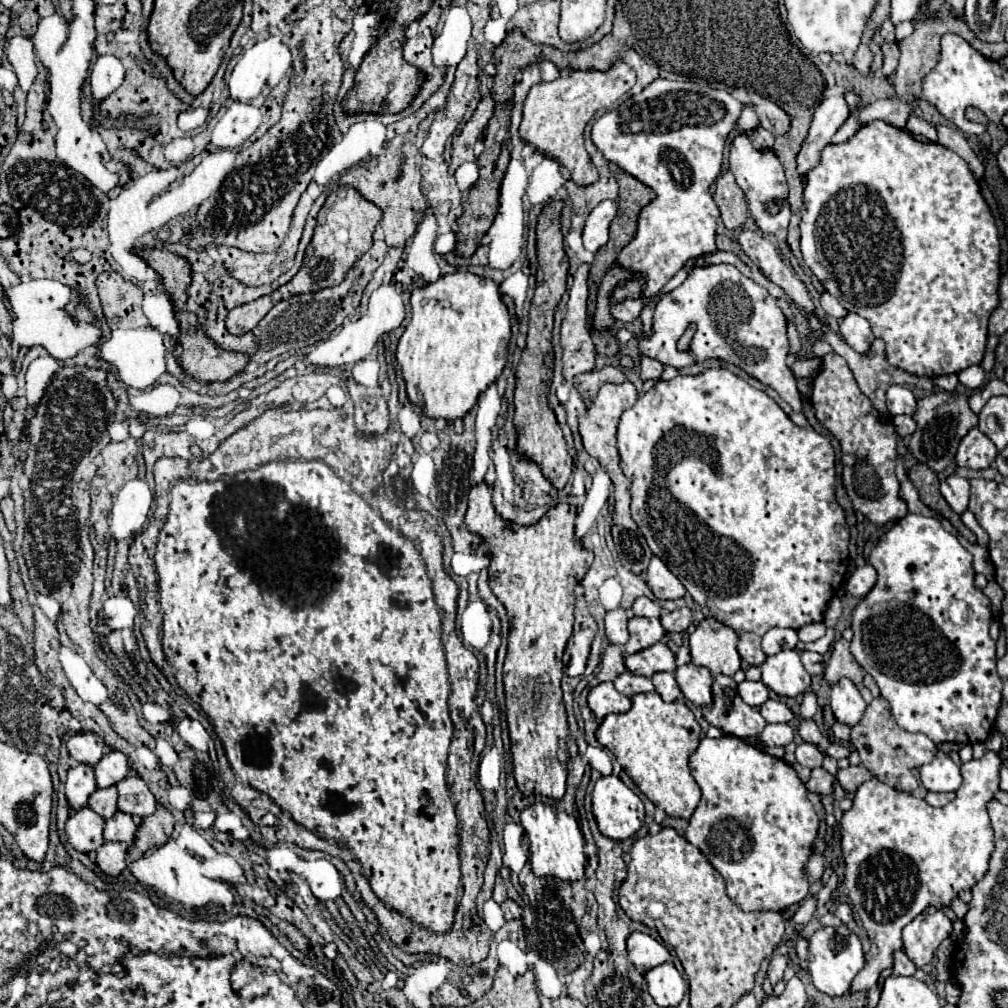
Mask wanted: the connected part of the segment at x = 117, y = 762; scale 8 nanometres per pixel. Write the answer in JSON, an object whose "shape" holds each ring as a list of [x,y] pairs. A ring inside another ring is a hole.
{"shape":[[[110,750],[94,766],[94,770],[96,770],[98,788],[106,788],[106,786],[118,784],[128,774],[128,758],[122,752],[118,752],[118,750]]]}

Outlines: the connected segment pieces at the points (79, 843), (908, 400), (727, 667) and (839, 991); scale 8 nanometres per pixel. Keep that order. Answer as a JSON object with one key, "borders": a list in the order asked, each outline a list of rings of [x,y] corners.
{"borders":[[[[88,806],[74,810],[66,820],[68,842],[78,852],[90,854],[94,848],[98,848],[98,844],[104,842],[102,832],[104,832],[104,818],[98,816]]],[[[892,384],[886,390],[886,406],[888,406],[888,412],[892,416],[898,416],[898,414],[912,416],[914,408],[916,408],[916,398],[908,386]]],[[[704,618],[702,622],[698,622],[694,634],[690,636],[690,654],[692,654],[692,662],[698,666],[706,666],[710,672],[714,674],[726,674],[732,676],[734,672],[740,670],[740,654],[736,650],[738,646],[738,632],[724,626],[722,622],[718,622],[716,618]]],[[[846,926],[820,928],[808,942],[810,942],[808,972],[812,976],[814,986],[828,996],[838,996],[838,998],[850,996],[856,976],[866,968],[866,954],[862,950],[858,936],[852,934]]]]}

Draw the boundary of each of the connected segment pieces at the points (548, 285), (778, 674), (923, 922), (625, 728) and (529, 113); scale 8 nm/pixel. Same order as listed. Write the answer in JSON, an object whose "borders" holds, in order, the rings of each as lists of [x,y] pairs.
{"borders":[[[[554,200],[544,206],[542,214],[538,216],[536,226],[536,248],[538,248],[538,272],[536,272],[536,292],[530,306],[530,330],[528,330],[528,344],[522,352],[522,360],[516,368],[516,394],[514,394],[514,426],[518,432],[518,452],[526,458],[534,460],[542,474],[552,482],[554,488],[564,488],[570,474],[572,474],[572,456],[568,454],[568,446],[562,434],[562,428],[556,420],[554,410],[546,400],[546,384],[544,372],[548,370],[548,362],[552,362],[552,322],[554,310],[566,290],[566,274],[568,274],[568,256],[564,250],[564,236],[560,232],[560,212],[564,208],[562,200]]],[[[786,650],[774,656],[768,656],[762,668],[762,682],[780,696],[798,696],[810,688],[812,676],[800,662],[796,650]]],[[[930,908],[930,912],[922,912],[918,920],[912,920],[904,928],[904,952],[918,968],[924,968],[934,960],[940,942],[952,934],[954,924],[944,916],[944,912],[934,912],[934,908]]],[[[650,692],[650,694],[632,696],[632,708],[628,712],[608,714],[604,718],[604,722],[600,724],[600,728],[596,730],[596,738],[604,748],[608,748],[616,756],[618,764],[626,770],[626,774],[638,784],[638,788],[658,808],[662,808],[666,814],[676,816],[676,818],[690,818],[700,802],[700,788],[698,788],[696,780],[692,778],[692,774],[686,770],[686,764],[688,764],[690,754],[696,750],[696,746],[700,742],[700,730],[702,728],[696,720],[694,712],[690,710],[690,706],[684,700],[664,702],[658,692]]],[[[616,60],[604,72],[602,70],[572,70],[570,74],[560,74],[552,82],[538,82],[530,88],[528,98],[524,100],[524,120],[520,124],[520,136],[526,142],[534,144],[538,152],[550,154],[560,164],[564,164],[570,170],[572,180],[576,184],[592,184],[598,180],[598,170],[592,164],[592,160],[584,148],[584,128],[598,110],[610,110],[614,106],[614,102],[618,102],[634,84],[636,84],[636,72],[624,60]]]]}

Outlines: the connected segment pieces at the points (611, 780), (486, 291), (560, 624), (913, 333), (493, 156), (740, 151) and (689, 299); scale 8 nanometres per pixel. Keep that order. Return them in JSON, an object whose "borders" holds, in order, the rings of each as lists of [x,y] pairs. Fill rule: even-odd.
{"borders":[[[[602,776],[592,792],[592,812],[598,828],[612,840],[636,834],[644,822],[644,804],[618,776]]],[[[456,270],[452,274],[440,276],[432,284],[414,288],[412,320],[406,326],[396,350],[410,402],[420,406],[430,418],[456,420],[466,416],[476,404],[478,394],[484,392],[488,384],[496,382],[508,360],[508,344],[512,336],[510,326],[510,312],[502,302],[500,286],[492,278],[482,278],[468,270]]],[[[486,482],[472,486],[468,494],[468,512],[466,512],[466,528],[478,536],[482,536],[490,544],[490,588],[504,604],[510,618],[510,636],[508,636],[508,654],[504,662],[504,690],[506,690],[506,720],[512,740],[512,764],[514,778],[524,796],[542,794],[548,798],[562,798],[566,790],[566,764],[568,764],[568,748],[566,738],[570,734],[566,708],[562,702],[562,654],[572,636],[574,624],[574,586],[588,572],[594,552],[586,550],[582,542],[574,534],[576,506],[560,502],[550,508],[536,524],[518,526],[506,522],[492,504],[492,494]]],[[[874,120],[858,128],[858,132],[842,142],[842,144],[828,144],[818,164],[806,172],[804,176],[804,210],[800,222],[800,250],[804,264],[814,272],[814,276],[822,282],[828,294],[832,294],[848,312],[856,312],[866,318],[872,326],[874,336],[886,342],[886,358],[892,366],[902,368],[916,376],[944,376],[944,374],[958,374],[968,366],[980,364],[986,338],[988,338],[988,320],[992,312],[998,308],[998,282],[1000,282],[1000,242],[998,230],[994,224],[994,216],[980,192],[980,186],[970,172],[968,164],[948,148],[942,148],[934,142],[918,142],[908,132],[894,128],[882,120]]],[[[488,132],[484,138],[484,146],[486,152],[482,156],[478,156],[478,166],[480,166],[480,178],[478,182],[470,188],[462,208],[464,214],[458,218],[458,244],[456,244],[456,254],[460,256],[472,256],[476,252],[476,248],[480,246],[482,236],[490,230],[498,208],[500,208],[500,184],[504,180],[504,172],[508,168],[510,162],[510,150],[508,150],[508,134],[506,132]]],[[[748,136],[734,138],[734,146],[730,150],[730,170],[736,178],[736,184],[744,190],[750,214],[758,228],[764,234],[776,234],[788,228],[792,216],[788,206],[788,182],[784,178],[784,168],[778,156],[772,150],[754,150],[748,142]]],[[[694,266],[688,270],[688,278],[674,292],[666,294],[658,302],[654,310],[652,334],[640,338],[638,348],[644,356],[654,358],[664,366],[672,368],[684,368],[706,358],[720,358],[724,362],[732,362],[750,376],[758,378],[762,384],[774,388],[792,406],[792,410],[798,412],[802,410],[802,404],[800,394],[796,390],[796,378],[786,366],[786,326],[786,316],[778,308],[776,298],[772,298],[766,288],[740,274],[734,266]],[[690,322],[698,326],[696,334],[692,338],[690,348],[686,352],[678,352],[676,342],[684,334],[684,326],[688,326]]]]}

